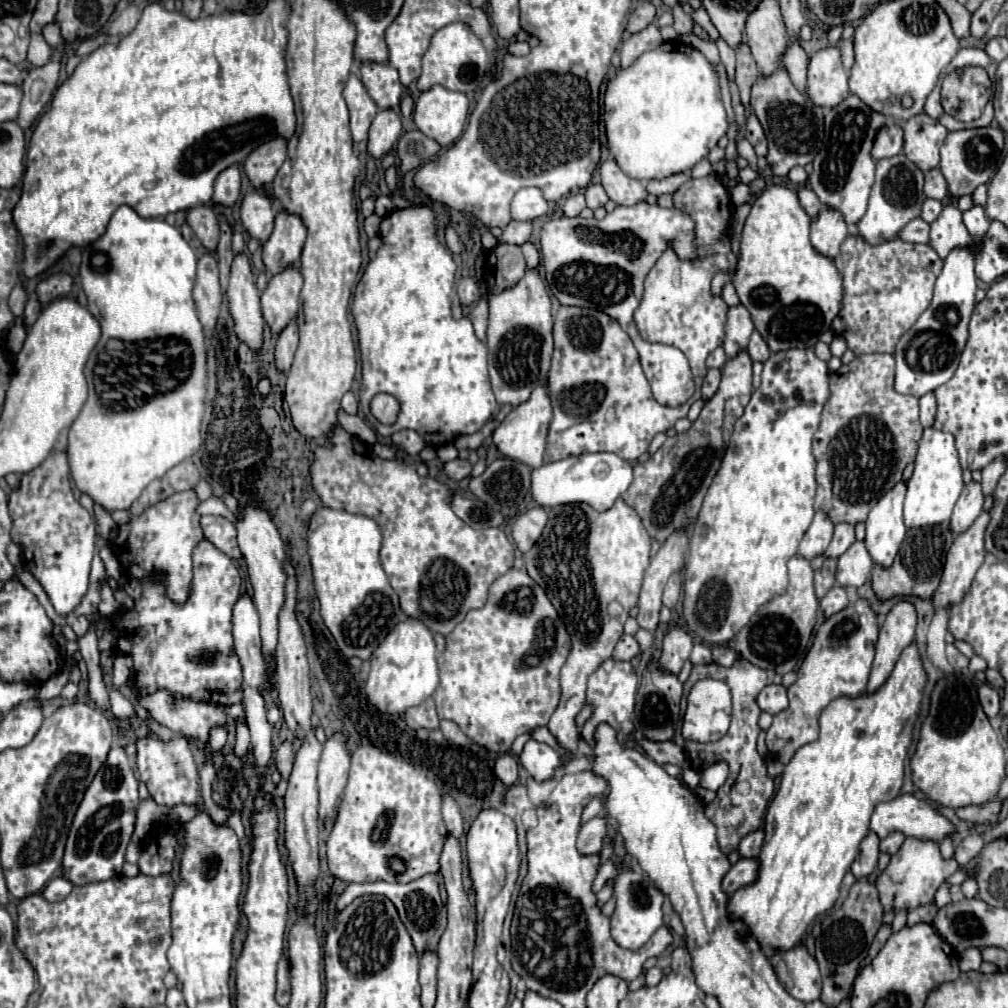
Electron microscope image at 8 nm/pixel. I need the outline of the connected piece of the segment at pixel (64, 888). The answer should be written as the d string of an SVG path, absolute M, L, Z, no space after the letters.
M57 876L57 878L53 878L53 880L45 886L43 898L45 898L47 902L59 902L59 900L67 898L67 894L71 892L71 888L73 888L71 882L67 882L65 878Z

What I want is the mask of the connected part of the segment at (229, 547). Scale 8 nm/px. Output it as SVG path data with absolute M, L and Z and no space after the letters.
M201 516L201 528L205 538L223 550L229 558L241 558L241 550L237 546L237 530L227 518Z

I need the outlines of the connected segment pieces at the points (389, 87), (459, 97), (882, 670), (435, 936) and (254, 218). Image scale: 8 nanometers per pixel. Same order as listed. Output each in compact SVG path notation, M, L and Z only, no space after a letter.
M361 64L361 80L377 108L387 110L401 104L403 86L399 82L399 74L395 74L395 68L387 64Z
M433 86L415 102L413 120L417 128L437 140L443 148L451 146L463 132L469 116L469 100L463 92Z
M909 602L895 604L893 610L887 614L879 632L877 652L875 652L875 660L873 660L873 668L871 668L865 694L873 694L885 684L901 652L913 642L915 624L917 624L915 608Z
M427 874L415 882L409 882L409 884L389 884L389 882L373 882L373 884L347 884L345 892L337 898L335 902L335 910L343 910L347 904L353 902L353 898L357 896L363 896L363 894L383 894L387 896L395 908L399 910L399 916L417 948L417 954L423 956L425 952L433 952L437 950L437 944L439 944L439 938L447 926L447 906L445 906L445 894L443 894L443 888L441 884L437 882L439 880L439 874Z
M251 190L241 202L241 222L245 232L257 242L265 244L273 232L275 216L281 212L281 206L265 194L265 190Z

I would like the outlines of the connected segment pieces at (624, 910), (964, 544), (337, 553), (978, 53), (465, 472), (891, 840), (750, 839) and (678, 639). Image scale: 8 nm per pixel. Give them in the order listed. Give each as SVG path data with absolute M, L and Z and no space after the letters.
M617 866L617 876L607 882L613 884L613 896L617 900L615 912L611 916L611 936L621 948L637 950L653 936L653 932L659 926L663 926L661 908L663 908L665 896L641 870L633 870L625 866Z
M981 512L981 516L973 522L973 526L969 530L965 530L963 534L959 534L953 542L953 546L947 552L945 558L945 568L943 568L943 576L941 582L933 594L933 608L941 610L941 608L951 608L955 604L959 604L965 594L971 588L971 582L975 578L975 572L979 570L979 566L983 564L983 556L985 556L985 548L983 548L983 534L989 522L989 512Z
M319 508L311 516L307 542L315 594L321 604L321 618L325 626L347 658L359 656L369 660L383 638L401 620L405 620L405 614L399 608L397 592L391 588L379 562L381 530L377 522L361 514Z
M971 46L971 48L961 48L961 50L957 52L957 56L951 60L949 67L945 70L955 70L967 66L981 66L981 68L985 68L985 70L993 70L993 74L995 74L997 62L991 60L983 48Z
M451 460L451 462L447 462L445 466L443 466L443 472L451 478L451 480L463 480L463 478L467 478L469 476L469 472L471 472L471 464L467 462L467 460Z
M895 832L895 834L889 834L885 840L881 840L881 852L895 854L895 852L901 848L903 840L905 840L905 836L903 836L903 834L899 834L899 832Z
M757 830L757 832L747 834L747 836L741 840L741 844L739 844L739 854L741 854L741 858L757 858L761 844L763 844L763 830Z
M671 628L669 634L663 640L663 648L661 648L661 658L659 658L659 668L663 672L671 672L671 674L679 674L683 664L689 660L693 648L693 638L681 630L681 628Z

